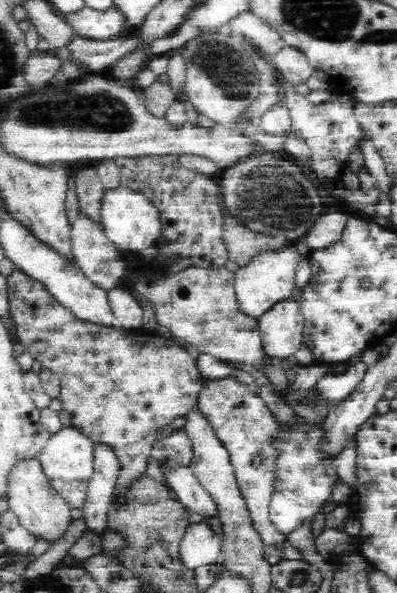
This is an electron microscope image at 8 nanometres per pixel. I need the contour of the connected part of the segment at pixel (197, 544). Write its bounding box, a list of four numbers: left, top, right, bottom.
[179,523,222,569]

